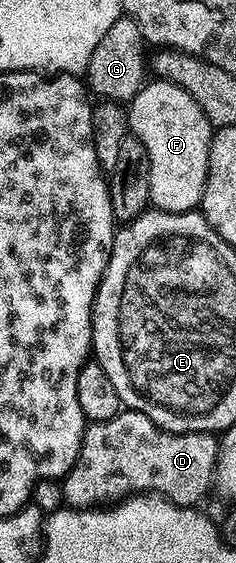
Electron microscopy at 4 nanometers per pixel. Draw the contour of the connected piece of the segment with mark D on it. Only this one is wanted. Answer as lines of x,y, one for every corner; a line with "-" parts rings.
123,409
119,411
116,417
112,417
108,421
100,421
99,423
90,423
86,431
82,435
82,444
80,445
80,453
76,457
76,461
72,465
72,469
61,480
62,498
65,506
70,509
94,509
99,505
110,505
115,501
121,501
135,493
153,493
163,495
165,499
171,499
176,505
181,507
194,507
206,494
209,493
210,487
215,486
216,472
218,469
218,460
220,458
220,439
217,434
208,431
166,431
163,427
157,427
154,422
144,413
139,411
131,411

